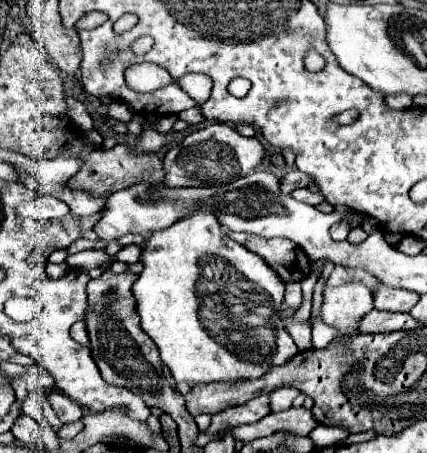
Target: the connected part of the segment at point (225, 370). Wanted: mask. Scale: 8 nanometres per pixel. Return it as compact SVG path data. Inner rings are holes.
M196 210L190 212L188 216L180 218L178 222L174 222L170 228L164 230L154 230L152 236L146 240L142 254L140 254L140 262L144 264L142 274L138 276L138 280L132 286L132 294L136 298L136 306L138 306L138 314L142 318L142 330L154 340L154 344L160 350L162 360L166 362L166 366L170 368L172 376L176 382L222 382L222 380L242 380L242 378L260 378L262 374L266 374L272 366L280 366L286 364L292 356L296 356L300 350L294 344L294 340L290 338L290 334L284 330L284 320L282 320L282 296L284 296L284 282L280 282L280 278L274 274L274 270L270 270L270 266L266 266L266 262L262 258L258 258L258 254L246 250L244 246L240 246L238 242L234 242L232 238L228 238L226 230L222 228L222 224L214 218L214 214L206 212L206 210Z

